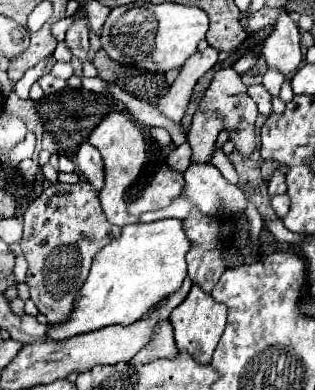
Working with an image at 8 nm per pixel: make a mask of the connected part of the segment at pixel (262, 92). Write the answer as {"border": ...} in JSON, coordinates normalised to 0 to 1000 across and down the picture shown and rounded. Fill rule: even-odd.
{"border":[[[819,215],[819,221],[794,221],[787,226],[787,241],[806,251],[806,262],[819,267],[819,282],[825,282],[825,292],[838,297],[838,303],[851,303],[857,292],[863,292],[863,246],[851,241],[851,231],[832,221],[832,215]]]}

